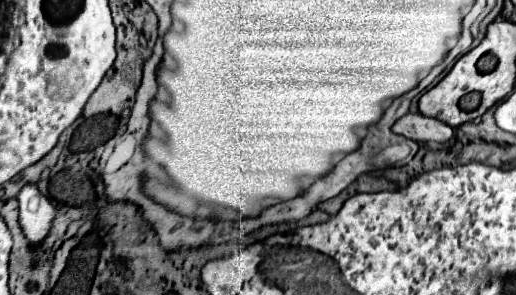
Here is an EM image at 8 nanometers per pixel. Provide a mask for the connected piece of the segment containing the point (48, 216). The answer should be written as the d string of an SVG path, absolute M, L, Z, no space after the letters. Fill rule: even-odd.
M34 184L22 188L18 202L20 202L20 218L18 218L20 228L26 240L30 242L30 248L40 248L42 240L50 234L56 208L50 204L46 196L38 192Z

